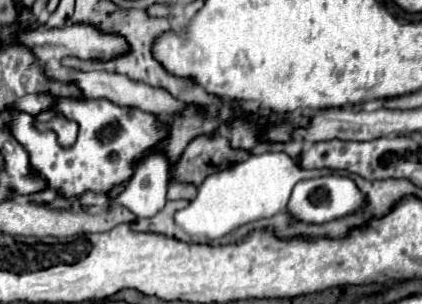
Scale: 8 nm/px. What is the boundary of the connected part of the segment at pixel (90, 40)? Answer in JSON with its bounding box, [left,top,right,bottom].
[19,21,129,63]

